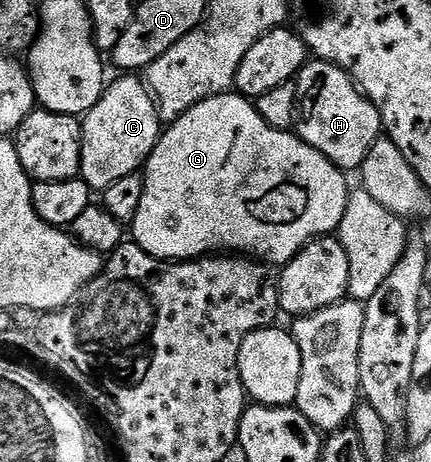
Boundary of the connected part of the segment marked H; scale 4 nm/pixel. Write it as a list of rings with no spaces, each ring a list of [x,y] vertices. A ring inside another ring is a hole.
[[[315,59],[307,63],[306,67],[296,77],[298,85],[298,119],[296,121],[296,135],[308,146],[320,150],[324,158],[331,160],[338,168],[343,170],[361,169],[368,150],[383,135],[382,113],[369,98],[362,95],[361,88],[355,84],[354,79],[343,68],[329,64],[326,60]]]

